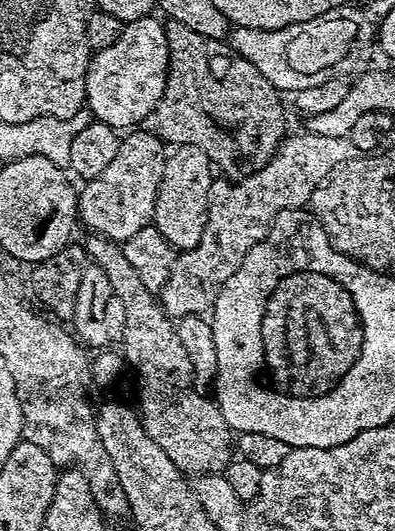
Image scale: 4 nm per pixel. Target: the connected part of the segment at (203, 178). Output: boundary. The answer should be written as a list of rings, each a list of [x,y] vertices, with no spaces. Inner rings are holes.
[[[181,144],[167,153],[162,178],[158,186],[158,198],[154,206],[152,224],[177,250],[192,248],[202,238],[208,221],[208,205],[212,195],[214,165],[198,146]]]

